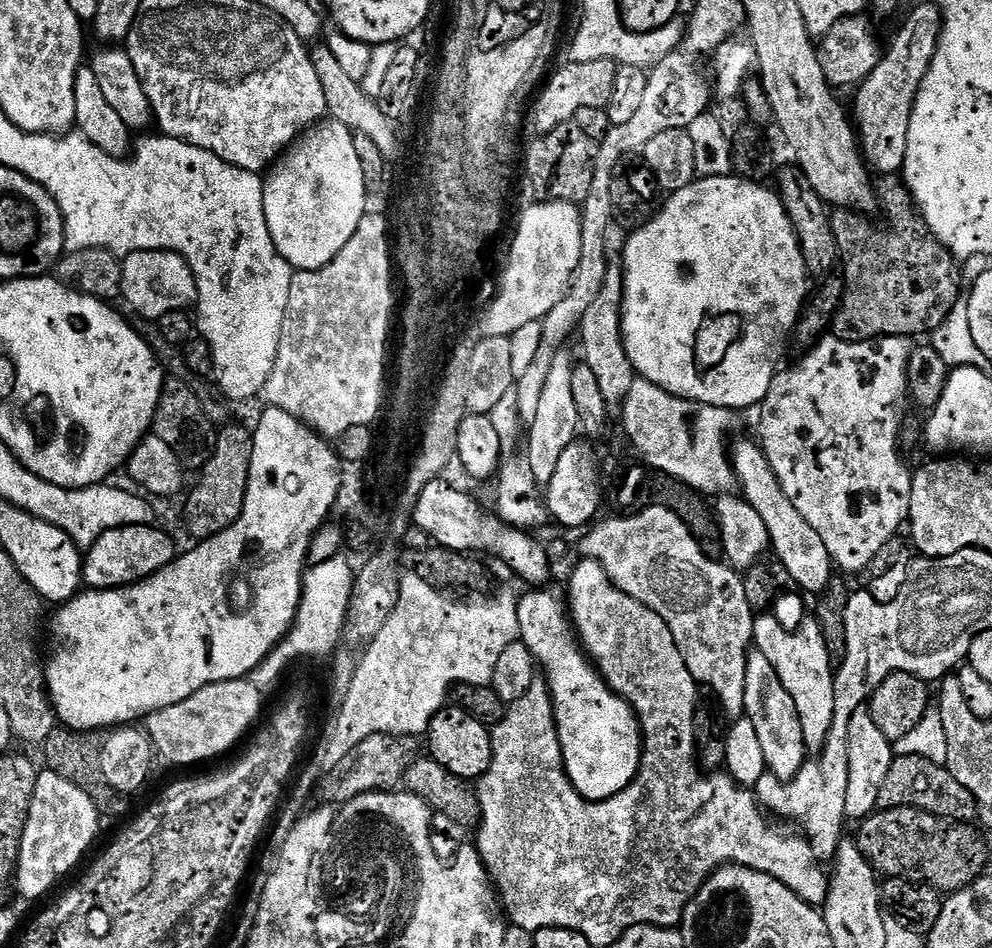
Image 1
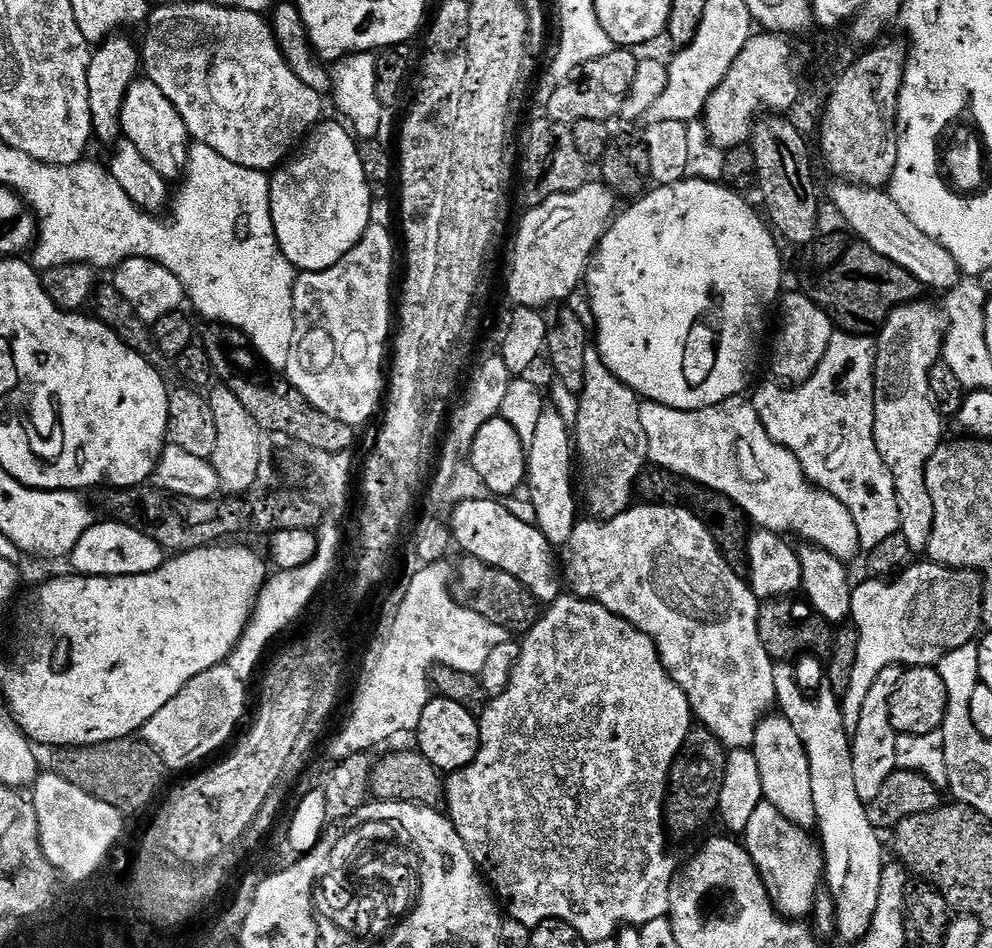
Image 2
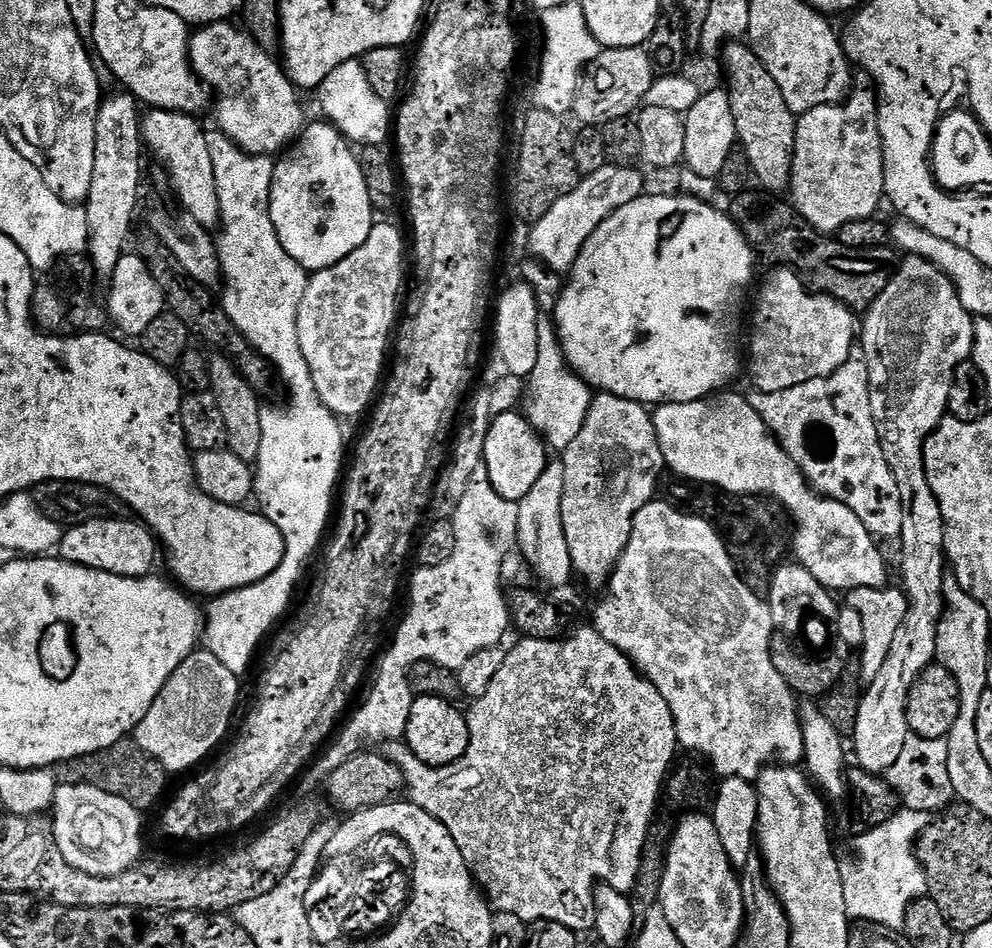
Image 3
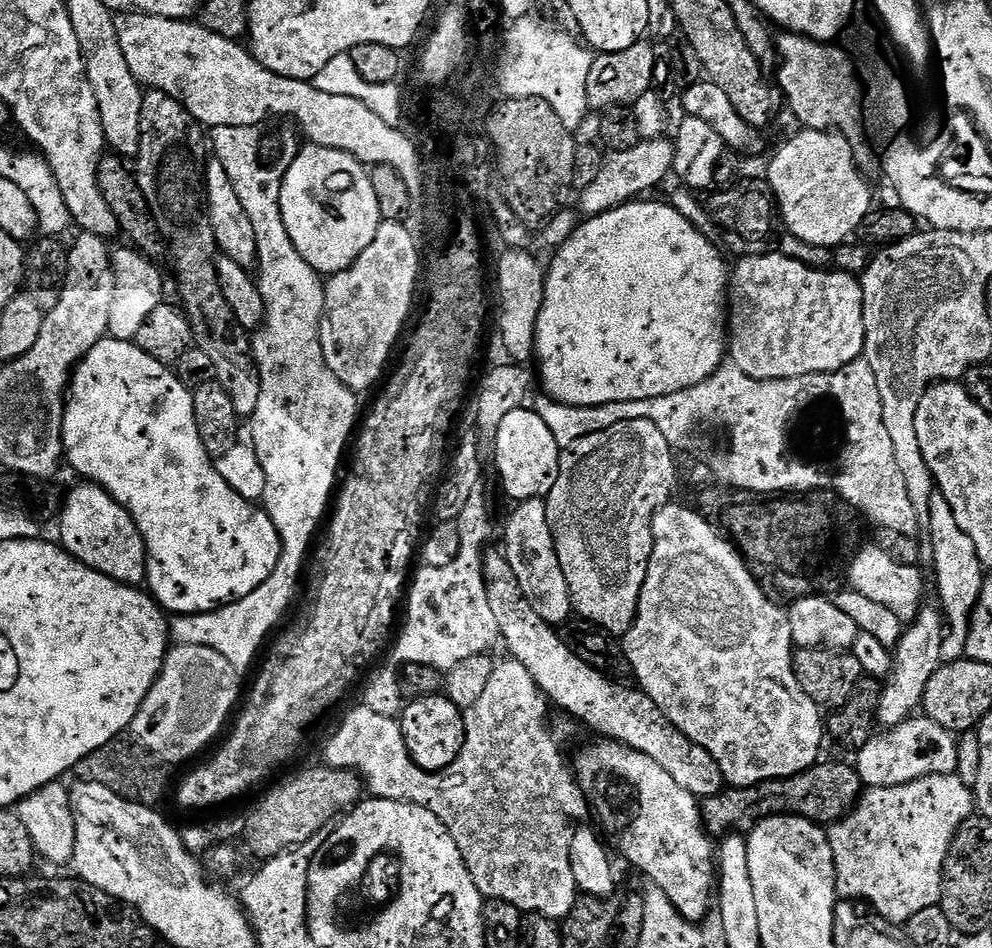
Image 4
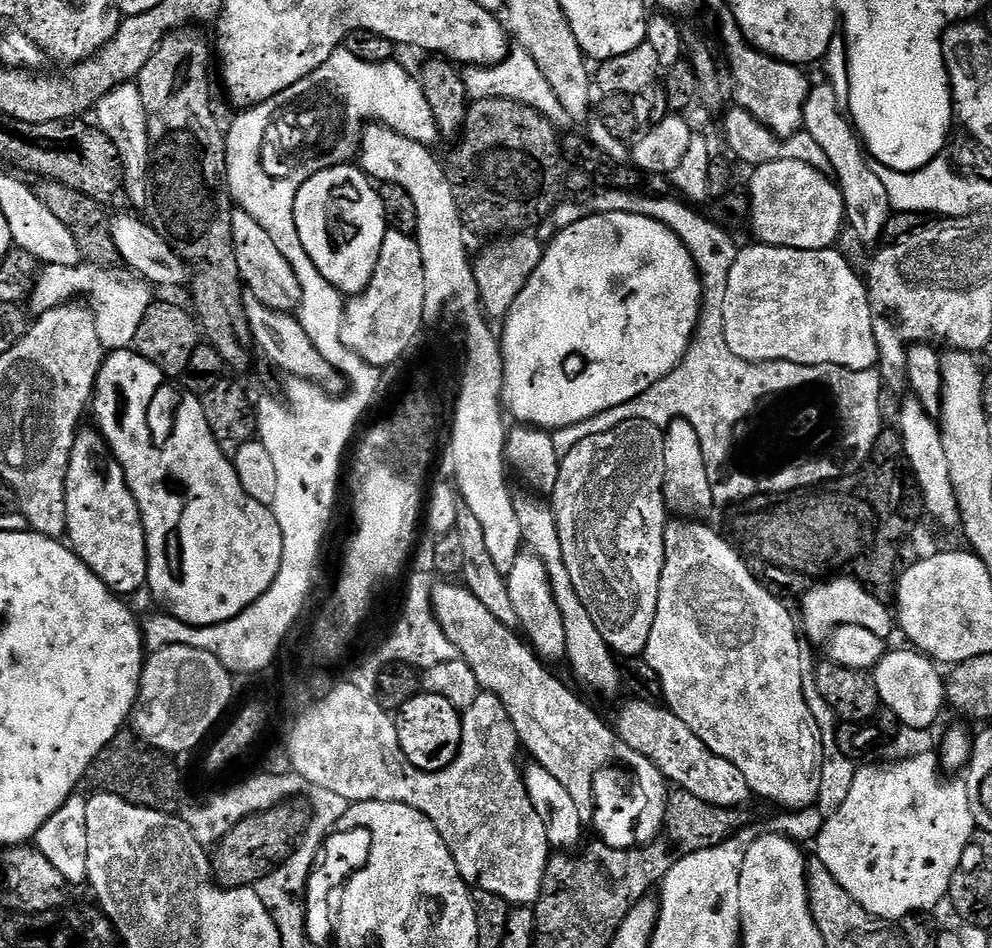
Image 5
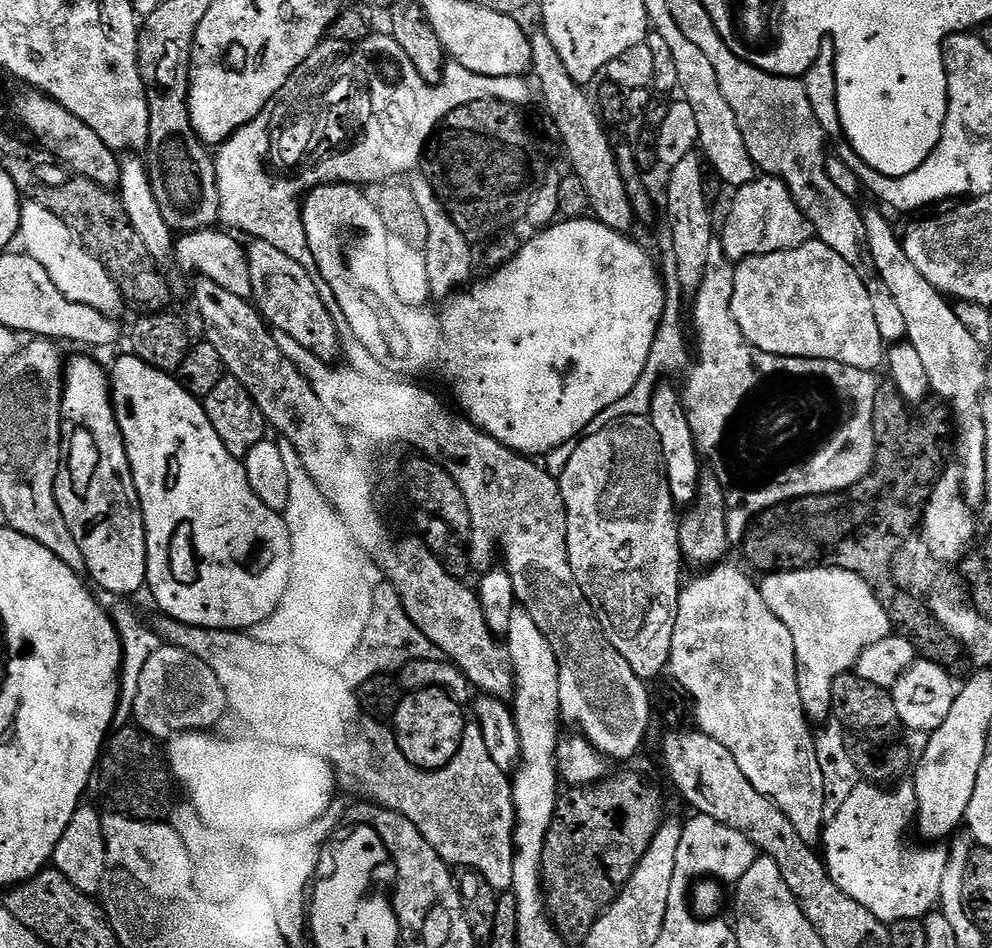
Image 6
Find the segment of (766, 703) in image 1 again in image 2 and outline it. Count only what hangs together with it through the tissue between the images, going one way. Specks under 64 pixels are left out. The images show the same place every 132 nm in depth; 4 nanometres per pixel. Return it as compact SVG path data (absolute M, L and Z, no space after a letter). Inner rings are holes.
M769 714L756 728L750 751L754 758L758 758L758 771L762 774L765 801L775 806L782 815L790 818L790 822L794 822L800 828L815 829L816 811L814 790L810 790L810 762L806 758L802 738L798 738L798 730L790 726L783 714Z

